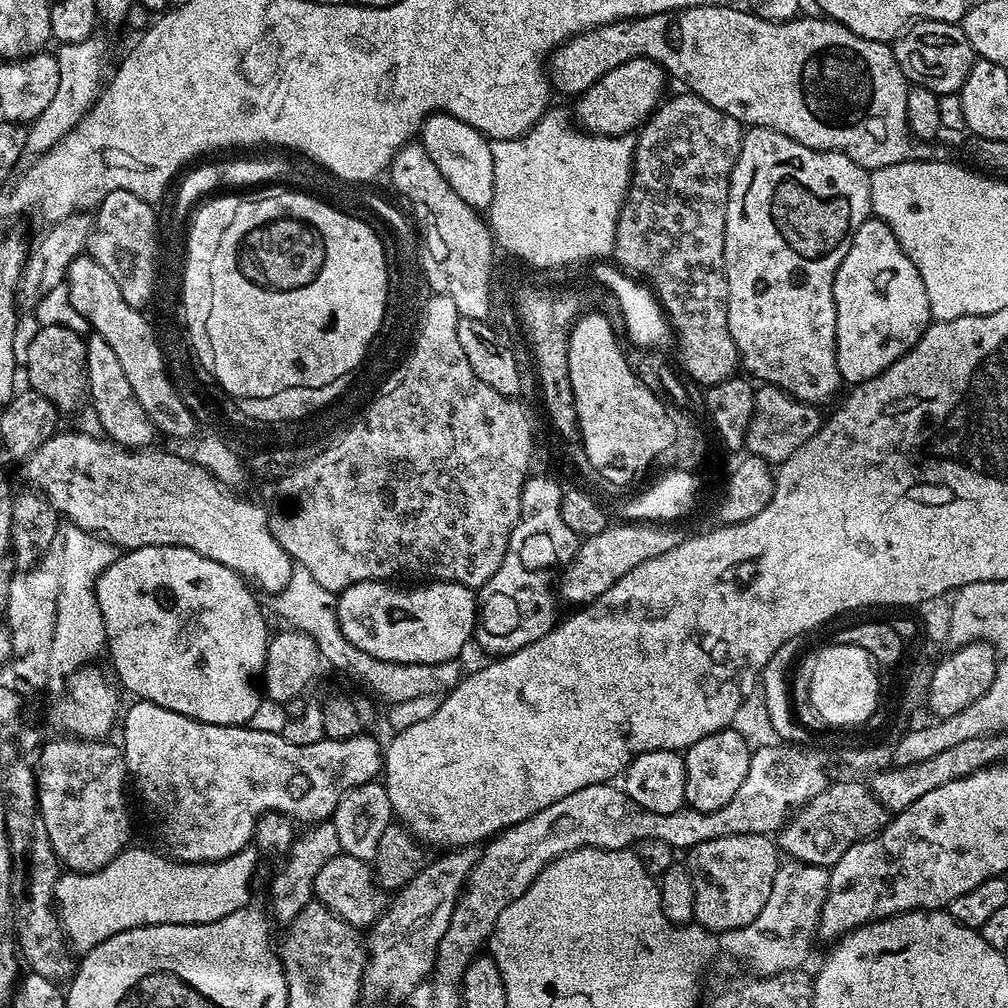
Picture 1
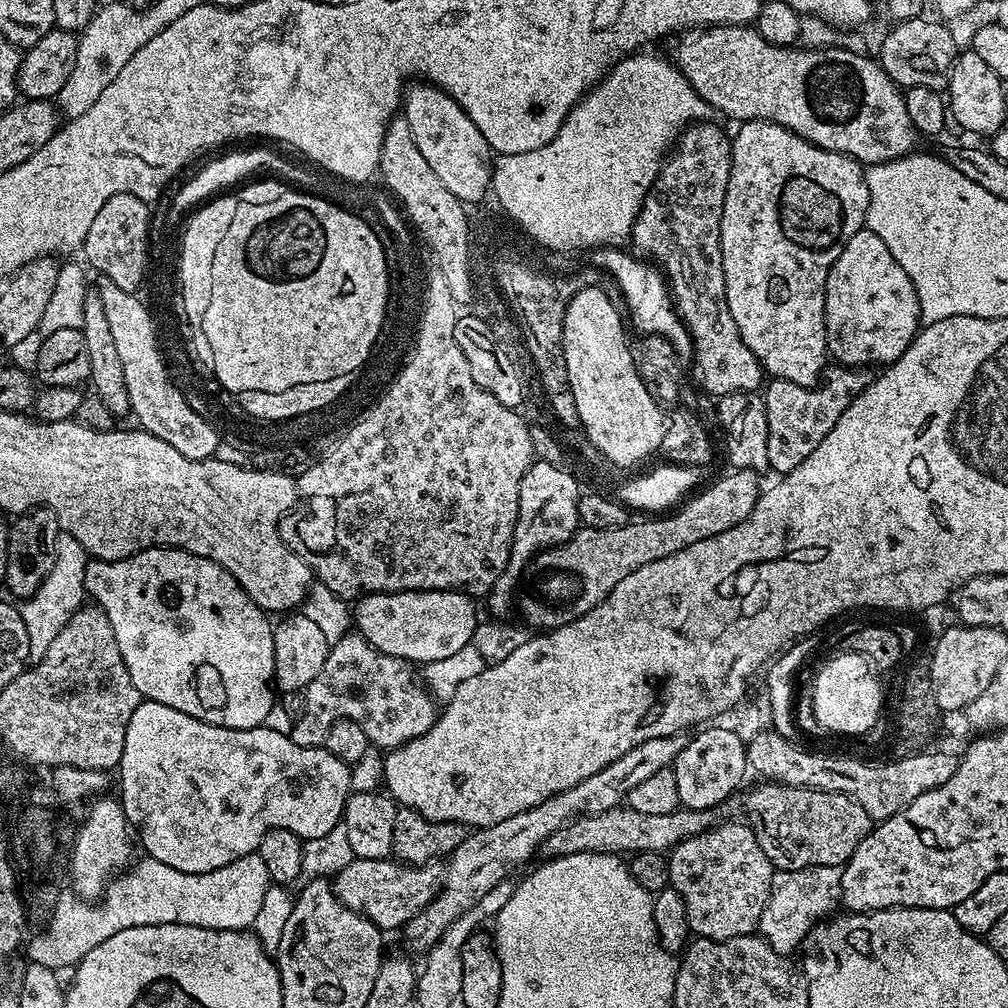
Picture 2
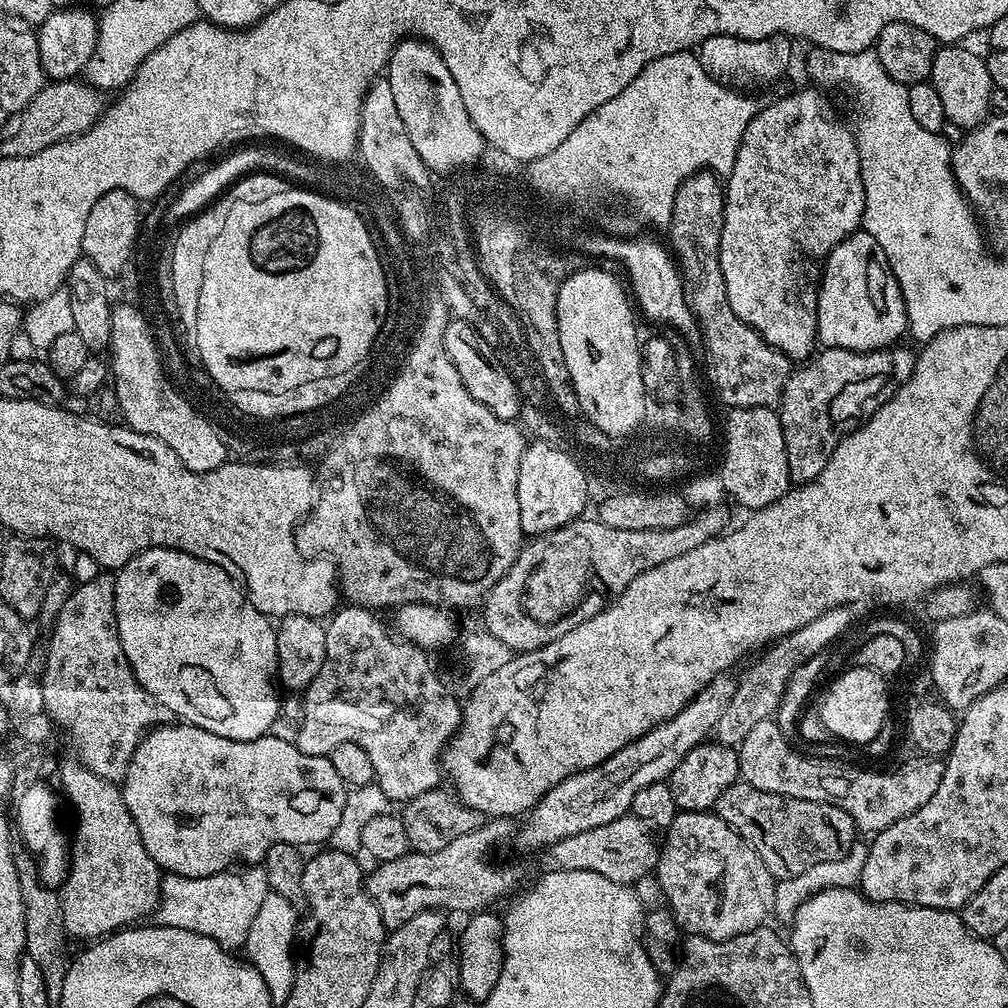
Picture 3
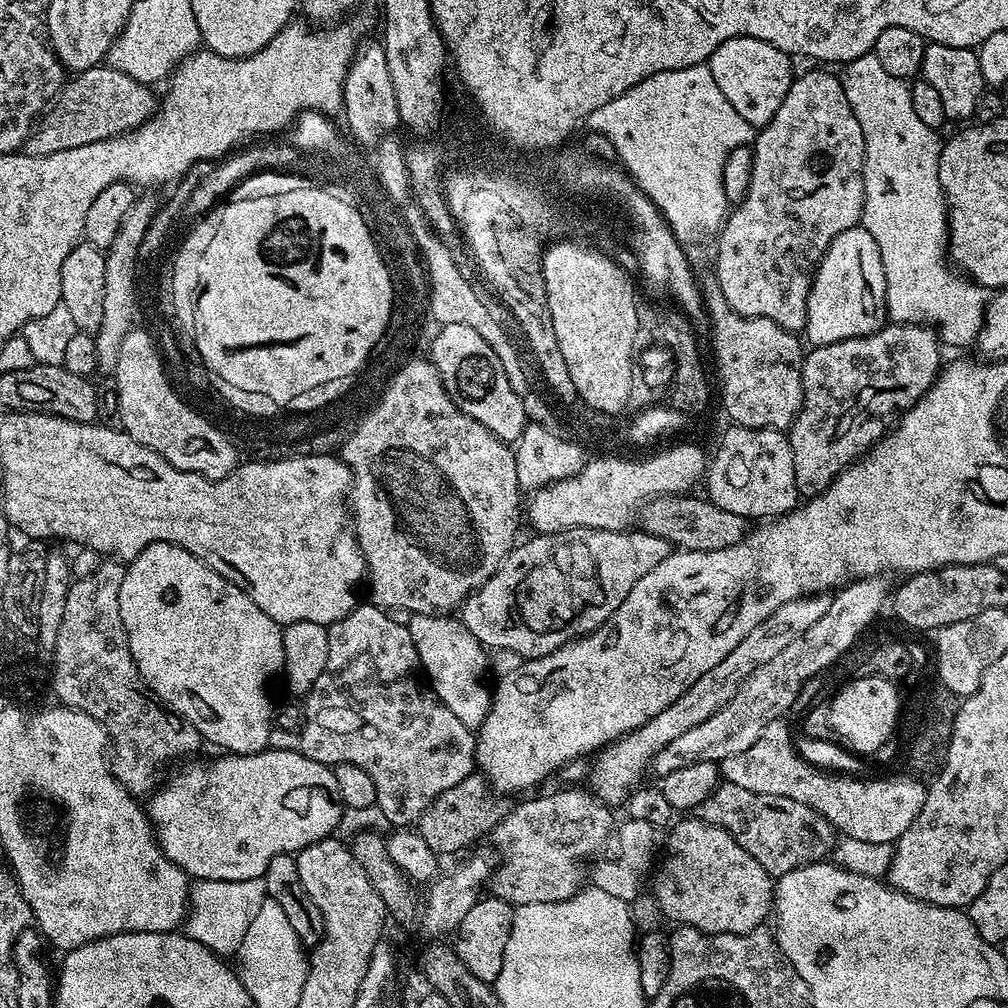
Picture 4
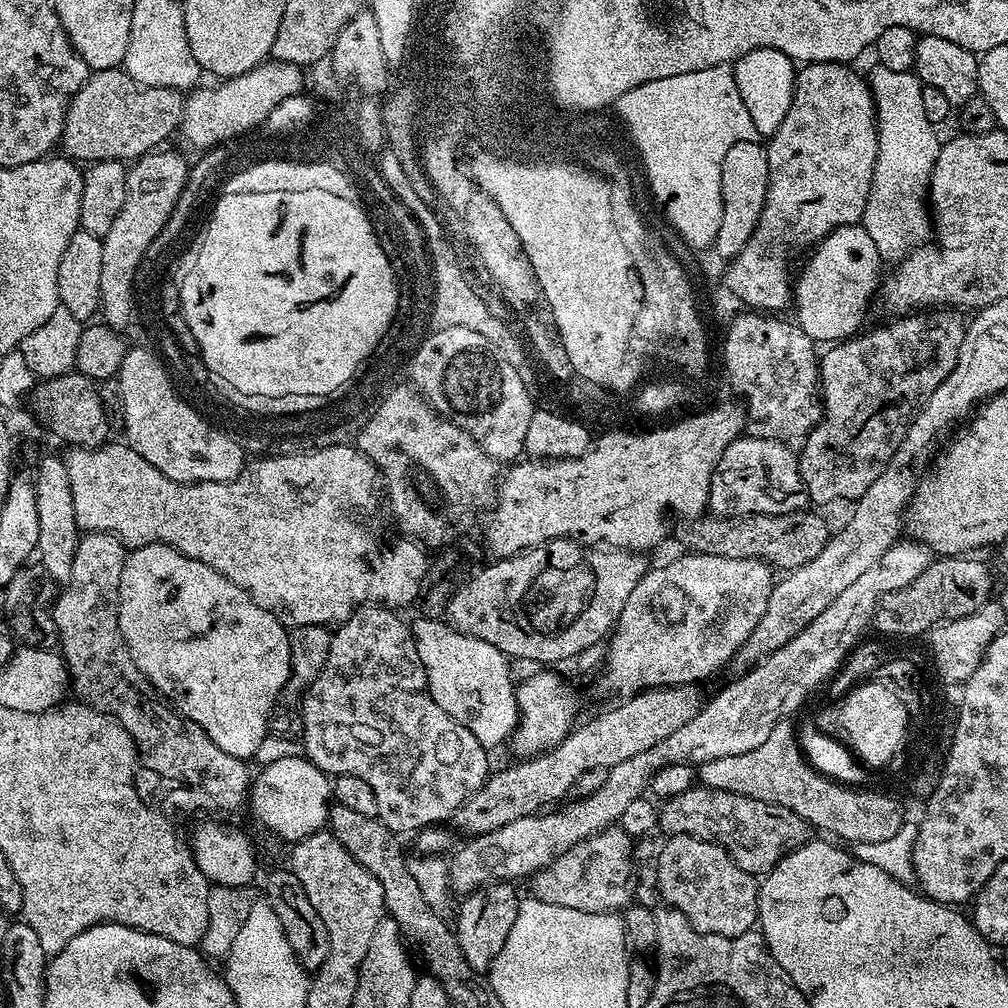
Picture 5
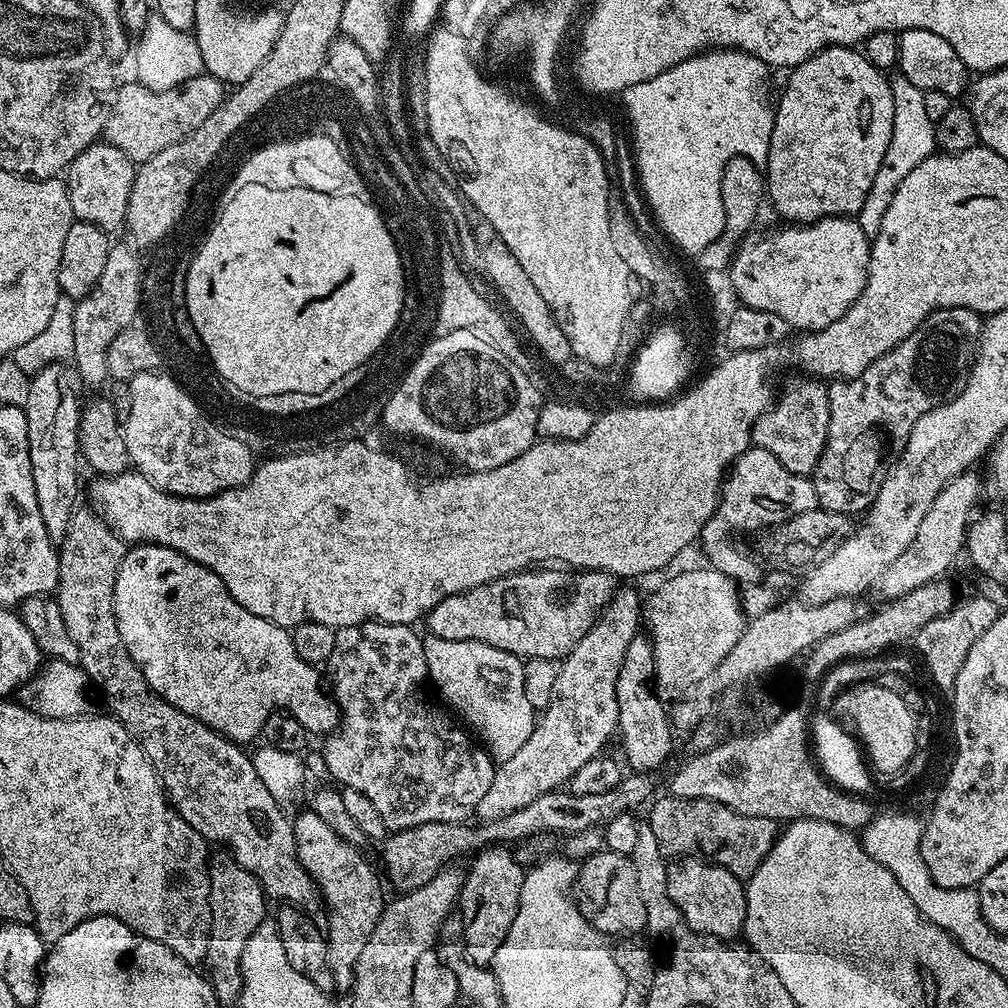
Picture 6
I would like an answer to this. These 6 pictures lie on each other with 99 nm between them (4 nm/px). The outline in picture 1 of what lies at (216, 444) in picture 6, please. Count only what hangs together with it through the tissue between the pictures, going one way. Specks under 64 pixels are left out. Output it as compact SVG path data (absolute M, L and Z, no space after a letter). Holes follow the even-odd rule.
M81 254L70 262L66 287L74 310L78 310L78 314L86 318L89 329L95 335L106 338L114 354L118 354L118 363L122 365L122 370L126 370L126 382L130 382L130 390L134 390L135 401L152 419L153 425L176 440L195 437L198 421L192 417L192 411L184 404L168 375L164 350L153 321L141 309L128 305L126 298L122 298L122 290L118 290L118 282L114 282L114 278L110 278L108 271L98 266L90 254Z

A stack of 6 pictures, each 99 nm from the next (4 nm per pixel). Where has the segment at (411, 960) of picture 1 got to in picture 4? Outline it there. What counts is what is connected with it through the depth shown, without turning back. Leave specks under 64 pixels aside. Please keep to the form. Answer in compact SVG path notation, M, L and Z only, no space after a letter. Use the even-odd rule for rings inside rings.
M817 594L799 596L796 600L786 602L778 610L774 610L770 618L758 622L758 626L754 626L754 630L750 630L750 634L746 634L746 638L742 638L742 642L738 642L738 646L734 646L734 650L730 650L730 654L726 654L726 658L722 658L718 666L706 670L706 674L702 674L702 678L698 678L698 682L694 682L694 686L690 686L690 690L686 690L682 698L666 706L666 710L662 710L658 718L650 718L646 726L634 730L629 736L613 740L595 757L596 765L593 763L590 768L590 788L600 803L609 806L623 805L633 788L641 783L640 775L649 771L652 759L656 757L658 750L662 750L662 746L670 746L674 738L686 734L686 730L698 726L698 722L706 722L710 714L718 714L718 710L722 710L722 706L726 706L730 698L734 698L742 682L746 682L746 678L750 678L750 674L754 674L758 666L766 666L766 662L770 662L774 654L786 650L786 646L790 646L794 638L802 638L802 634L806 634L806 630L810 630L810 626L814 626L814 622L818 622L818 618L826 614L826 610L830 610L831 601L831 595Z

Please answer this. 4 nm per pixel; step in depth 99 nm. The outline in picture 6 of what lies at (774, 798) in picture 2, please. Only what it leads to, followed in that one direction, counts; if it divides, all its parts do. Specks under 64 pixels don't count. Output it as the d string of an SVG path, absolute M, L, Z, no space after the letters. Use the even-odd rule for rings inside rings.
M671 794L662 796L651 801L646 823L652 827L654 838L658 838L669 857L684 858L699 853L730 870L730 874L747 878L753 876L776 844L778 824L770 818L738 814L730 810L730 806L722 806L713 800L684 800Z

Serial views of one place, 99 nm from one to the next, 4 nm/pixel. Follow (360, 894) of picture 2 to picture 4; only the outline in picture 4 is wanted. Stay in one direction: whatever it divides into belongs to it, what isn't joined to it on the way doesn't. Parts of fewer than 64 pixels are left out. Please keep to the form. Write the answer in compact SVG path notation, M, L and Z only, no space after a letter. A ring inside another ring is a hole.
M568 786L565 792L552 792L549 796L536 796L533 800L524 800L520 805L509 807L508 813L502 818L502 822L498 822L498 826L492 833L490 833L490 841L492 840L491 847L498 853L498 867L495 872L492 873L492 879L490 881L491 895L502 898L507 904L513 905L516 908L522 906L530 906L531 904L541 904L542 902L560 902L566 898L570 898L574 893L579 892L582 887L582 881L585 879L586 872L583 872L580 867L583 866L584 860L591 858L595 852L600 852L604 848L604 843L609 843L610 837L614 832L614 824L612 826L612 812L613 809L609 805L600 803L600 800L591 791L585 790L583 792L580 786Z

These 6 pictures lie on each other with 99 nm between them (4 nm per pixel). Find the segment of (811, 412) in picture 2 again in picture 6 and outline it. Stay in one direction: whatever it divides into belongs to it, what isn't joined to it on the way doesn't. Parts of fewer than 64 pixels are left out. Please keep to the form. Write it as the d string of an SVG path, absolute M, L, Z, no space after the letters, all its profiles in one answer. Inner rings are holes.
M943 308L932 312L920 323L918 330L910 334L910 338L898 342L894 350L870 362L870 366L866 366L862 374L851 378L836 378L827 385L830 402L828 441L822 458L810 477L819 507L828 512L867 513L878 490L882 490L882 482L886 482L886 474L904 451L910 438L910 430L914 430L914 422L918 422L918 418L922 418L922 414L926 414L931 408L943 404L953 390L963 388L972 361L976 358L976 349L980 347L981 327L982 317L974 310Z

